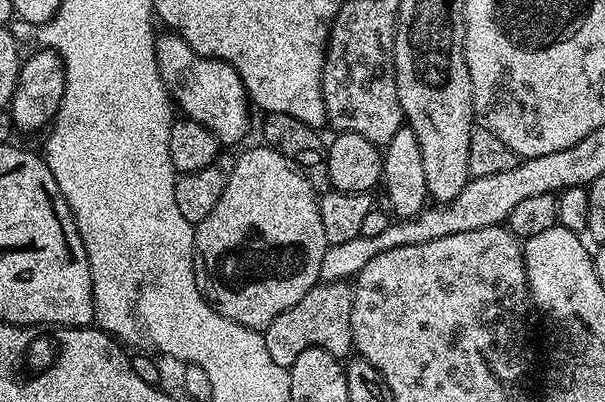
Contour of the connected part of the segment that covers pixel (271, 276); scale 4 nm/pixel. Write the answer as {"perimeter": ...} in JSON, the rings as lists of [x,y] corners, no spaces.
{"perimeter":[[[258,145],[234,161],[223,197],[215,201],[215,209],[195,227],[195,255],[203,272],[199,283],[205,298],[220,315],[244,327],[264,329],[317,286],[321,278],[319,265],[327,246],[323,221],[319,221],[318,198],[318,192],[301,172],[270,147]]]}

